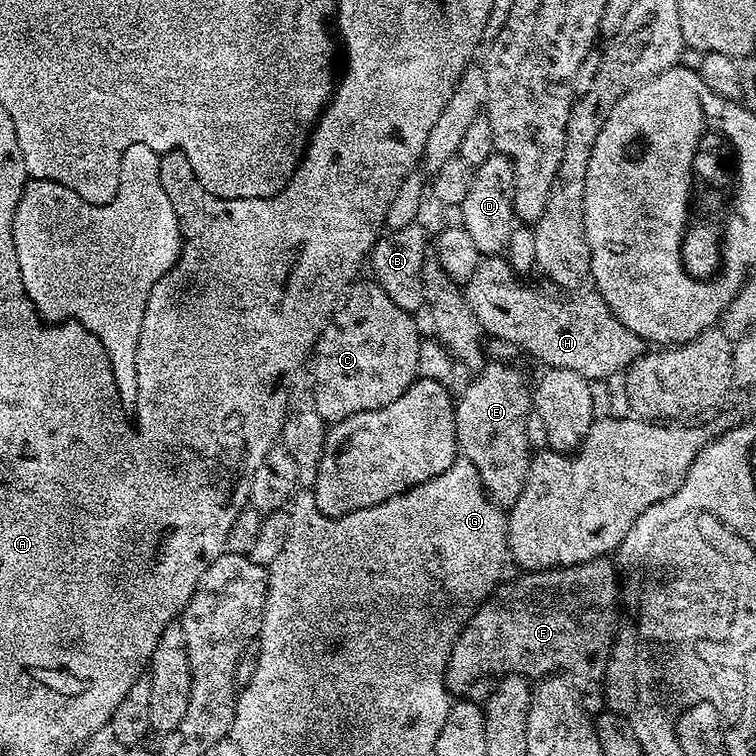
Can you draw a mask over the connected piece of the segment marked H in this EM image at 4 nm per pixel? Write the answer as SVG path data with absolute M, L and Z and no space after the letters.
M503 255L499 256L486 256L478 262L478 270L474 272L473 277L469 278L462 287L464 289L464 297L466 302L470 302L470 310L474 310L474 315L478 317L478 322L482 326L482 330L489 337L492 336L496 342L500 344L515 344L518 346L521 353L529 352L536 360L541 360L541 365L549 368L561 368L562 370L578 370L587 380L599 382L599 380L608 380L611 376L619 377L621 373L627 370L628 367L634 363L640 356L643 356L646 351L645 341L640 339L638 334L634 334L634 330L630 330L617 318L614 310L601 298L599 292L589 290L585 296L576 296L573 300L555 300L552 296L547 296L544 292L539 292L536 288L531 288L527 284L523 275L517 274L514 269L508 265L507 259Z

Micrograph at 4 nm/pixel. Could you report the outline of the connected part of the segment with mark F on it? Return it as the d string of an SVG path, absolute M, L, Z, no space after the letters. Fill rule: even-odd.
M601 558L582 562L574 566L565 568L547 568L545 572L524 572L517 580L501 583L496 591L484 601L484 604L466 622L466 626L460 631L460 636L454 642L452 653L448 659L448 665L444 671L444 684L448 687L449 693L466 694L474 682L483 676L502 677L502 676L526 676L529 681L536 682L546 676L563 674L572 681L576 691L580 693L580 701L589 716L595 718L605 711L606 697L604 695L604 675L608 672L608 659L612 656L612 646L616 643L618 629L621 627L620 610L622 614L622 576L618 571L617 565L611 559Z

